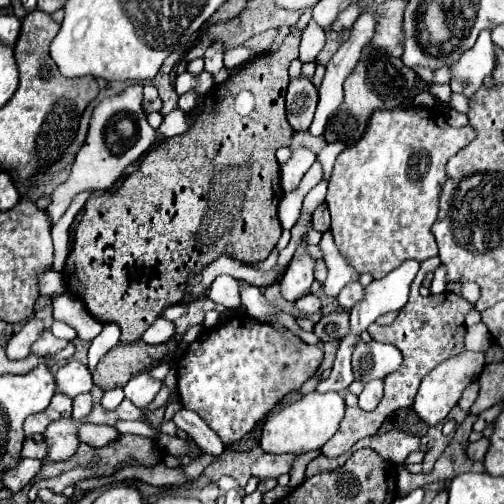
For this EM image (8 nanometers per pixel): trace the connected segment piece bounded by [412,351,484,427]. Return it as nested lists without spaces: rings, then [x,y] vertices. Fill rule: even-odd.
[[[466,351],[462,355],[458,355],[456,359],[448,359],[440,365],[436,365],[420,383],[420,389],[418,389],[418,395],[414,399],[414,405],[412,409],[418,413],[418,417],[434,427],[438,425],[440,421],[446,419],[446,415],[452,411],[452,407],[458,403],[462,391],[480,375],[480,371],[484,369],[484,353],[480,351]],[[450,367],[450,369],[448,369]]]

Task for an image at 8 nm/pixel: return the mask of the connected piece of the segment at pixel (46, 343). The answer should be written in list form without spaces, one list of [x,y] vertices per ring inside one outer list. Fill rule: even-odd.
[[[46,329],[46,331],[42,333],[42,337],[32,345],[32,353],[34,353],[34,355],[38,355],[38,357],[54,355],[54,353],[62,351],[66,345],[68,345],[68,341],[54,337],[54,335],[52,335],[52,331],[48,331],[48,329]]]

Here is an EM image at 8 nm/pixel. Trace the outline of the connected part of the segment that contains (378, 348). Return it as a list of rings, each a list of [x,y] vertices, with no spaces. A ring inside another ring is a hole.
[[[360,341],[352,353],[352,371],[362,383],[368,383],[372,379],[384,379],[388,373],[396,371],[400,363],[402,353],[394,345],[380,341]]]

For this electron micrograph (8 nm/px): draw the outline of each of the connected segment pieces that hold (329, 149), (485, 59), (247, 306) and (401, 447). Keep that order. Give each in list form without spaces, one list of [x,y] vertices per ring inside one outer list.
[[[328,143],[328,145],[318,153],[318,161],[322,163],[324,177],[330,177],[330,175],[332,175],[334,161],[336,161],[336,157],[338,157],[344,149],[346,149],[346,143]]]
[[[482,31],[474,43],[472,49],[464,51],[456,63],[450,67],[450,87],[454,93],[462,93],[466,97],[472,97],[484,77],[492,75],[494,71],[494,43],[490,39],[490,31]]]
[[[246,281],[240,283],[240,299],[242,299],[242,307],[244,311],[256,319],[256,321],[268,321],[268,315],[272,315],[276,311],[274,305],[270,305],[266,301],[266,297],[262,295],[262,289],[260,287],[254,287]]]
[[[392,429],[384,435],[372,435],[372,437],[360,439],[356,445],[352,445],[350,453],[362,447],[374,449],[378,455],[382,455],[384,459],[390,459],[392,463],[402,463],[408,453],[420,449],[420,439],[408,433],[402,433],[398,429]]]

